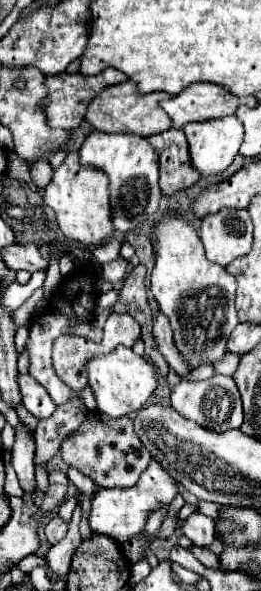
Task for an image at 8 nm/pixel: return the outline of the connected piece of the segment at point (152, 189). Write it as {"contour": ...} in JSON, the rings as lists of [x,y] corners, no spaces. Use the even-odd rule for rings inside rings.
{"contour":[[[95,130],[85,138],[79,150],[79,156],[83,164],[91,164],[109,176],[111,220],[117,232],[123,232],[123,234],[133,232],[157,212],[157,206],[161,200],[161,190],[157,184],[159,166],[157,166],[157,154],[153,152],[153,146],[147,142],[147,138],[133,136],[131,132],[105,134]]]}

